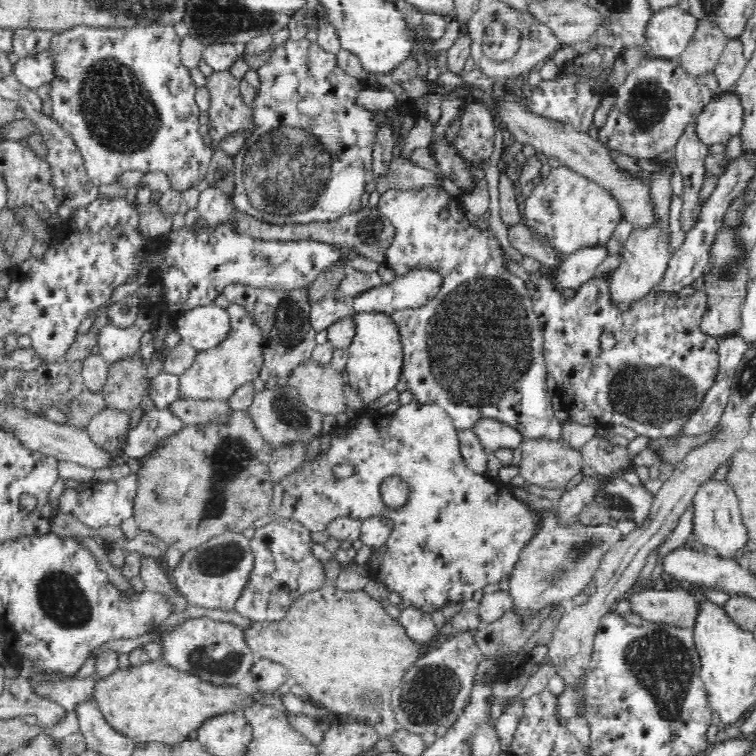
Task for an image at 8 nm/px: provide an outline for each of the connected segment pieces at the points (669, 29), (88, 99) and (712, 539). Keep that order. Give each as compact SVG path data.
M676 6L666 8L651 14L642 37L653 58L678 58L694 35L697 22Z
M147 23L136 25L133 29L108 29L81 25L56 34L51 38L50 47L54 47L54 51L58 53L59 62L58 74L54 78L50 90L53 119L71 134L76 145L80 147L84 155L88 176L97 187L119 184L120 178L126 172L132 172L132 170L140 170L144 173L164 172L166 178L170 181L171 189L181 195L188 192L188 190L192 190L192 188L198 188L204 182L215 150L211 147L207 135L202 132L202 124L200 124L200 118L198 117L200 110L196 100L194 100L197 88L190 75L191 68L182 63L182 57L180 56L181 42L182 38L178 36L174 26L149 25Z
M716 476L704 479L694 494L692 512L694 512L692 522L695 538L712 548L714 553L735 558L737 551L744 548L748 540L747 532L741 518L734 485L728 480L718 480Z

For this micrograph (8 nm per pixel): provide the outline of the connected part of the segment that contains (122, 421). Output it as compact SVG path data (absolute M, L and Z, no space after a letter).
M104 409L90 420L84 430L96 449L111 454L116 449L122 450L129 432L128 422L128 414Z

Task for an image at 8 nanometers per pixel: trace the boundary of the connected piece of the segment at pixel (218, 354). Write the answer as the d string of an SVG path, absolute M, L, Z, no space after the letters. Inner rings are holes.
M230 303L227 307L232 319L232 330L228 338L216 348L199 351L192 366L179 377L179 398L183 401L222 401L228 402L241 389L254 382L264 368L264 349L259 330L239 304Z

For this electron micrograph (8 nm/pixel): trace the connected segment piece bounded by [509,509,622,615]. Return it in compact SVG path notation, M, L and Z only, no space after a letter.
M554 509L545 521L542 522L542 530L538 532L538 536L529 544L528 549L522 553L522 560L514 577L509 584L509 593L514 599L514 605L518 607L518 611L525 615L530 609L539 609L541 606L548 604L558 604L563 599L571 599L576 594L583 592L583 589L593 582L595 574L600 567L602 557L615 544L622 540L622 532L612 525L598 526L580 526L579 522L574 522L572 526L563 527L556 524L554 520Z

